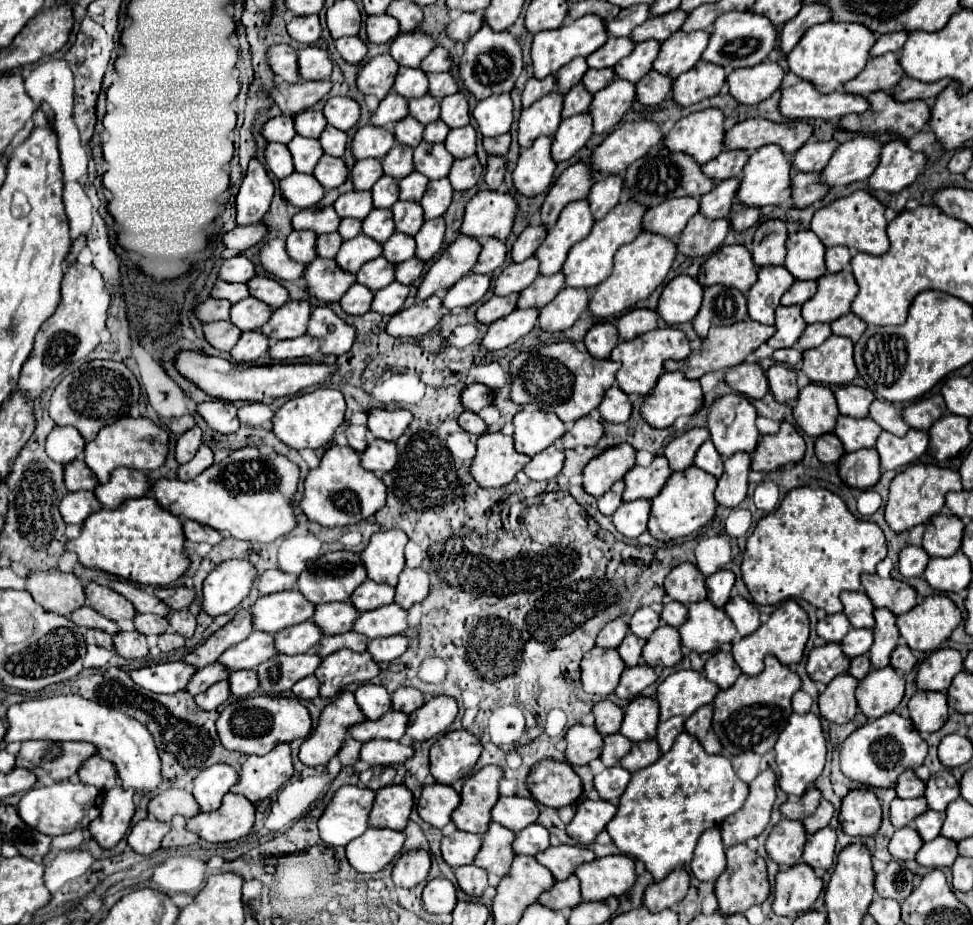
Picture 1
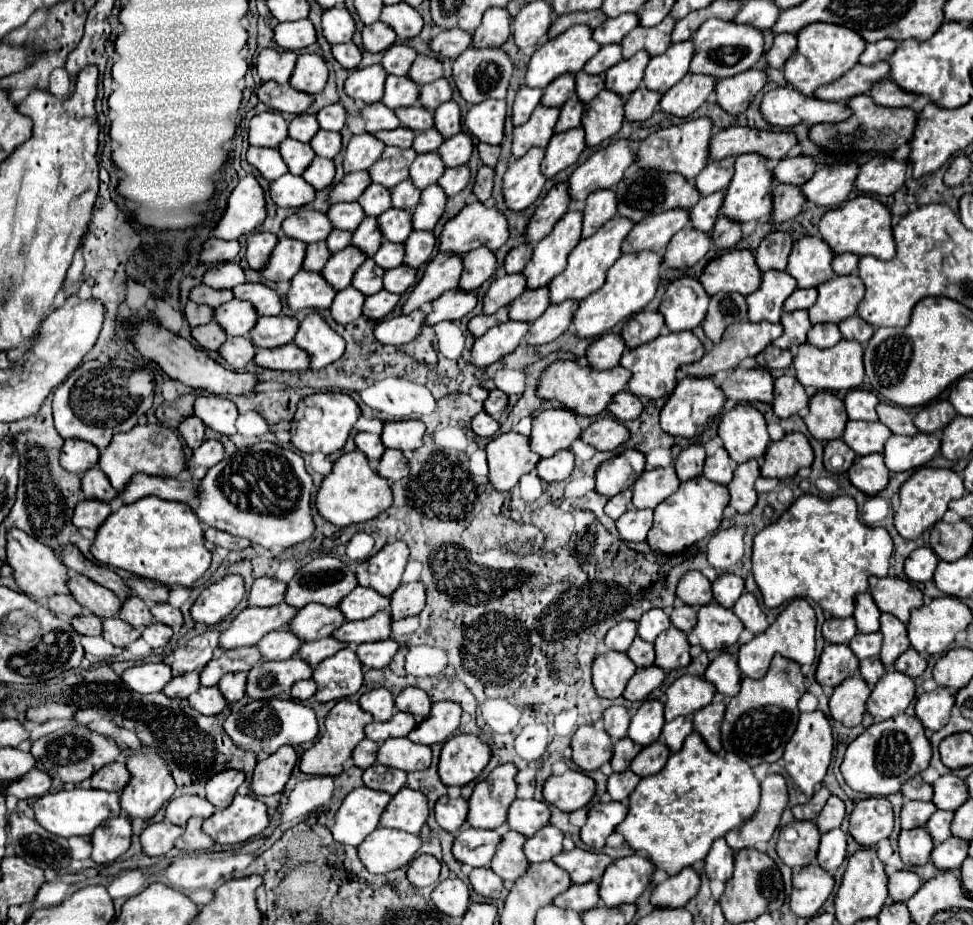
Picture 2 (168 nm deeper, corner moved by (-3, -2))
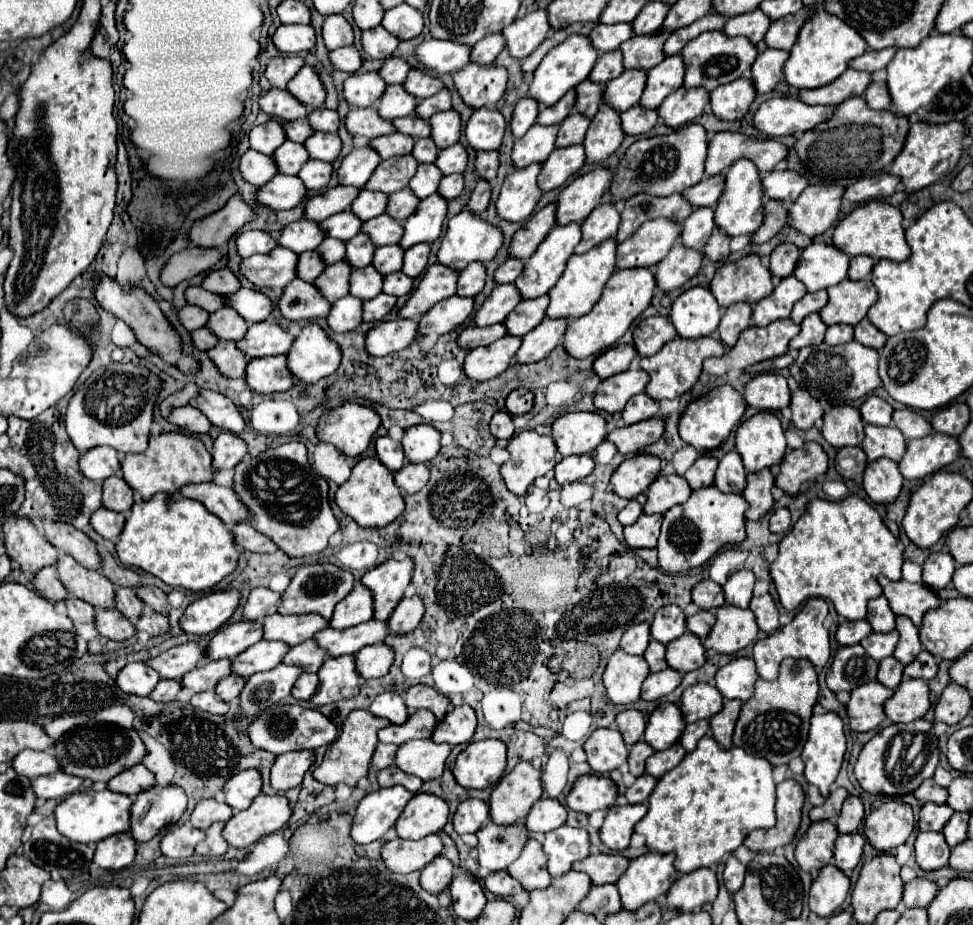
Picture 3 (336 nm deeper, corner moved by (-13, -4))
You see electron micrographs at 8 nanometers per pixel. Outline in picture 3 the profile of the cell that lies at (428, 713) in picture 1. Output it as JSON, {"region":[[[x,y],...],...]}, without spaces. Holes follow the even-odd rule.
{"region":[[[455,706],[435,728],[433,740],[435,742],[447,742],[451,746],[469,742],[473,738],[477,726],[477,718],[471,706]]]}

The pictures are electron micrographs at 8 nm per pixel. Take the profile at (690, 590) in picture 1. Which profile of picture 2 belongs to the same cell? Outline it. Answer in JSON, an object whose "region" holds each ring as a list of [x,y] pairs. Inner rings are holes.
{"region":[[[689,570],[681,576],[679,584],[677,584],[677,596],[689,604],[689,606],[703,606],[709,604],[713,600],[711,596],[711,582],[697,570]]]}

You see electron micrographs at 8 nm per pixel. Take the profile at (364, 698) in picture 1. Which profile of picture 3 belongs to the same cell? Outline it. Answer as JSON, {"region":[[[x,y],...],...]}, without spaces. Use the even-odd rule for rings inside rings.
{"region":[[[383,692],[375,698],[375,702],[369,706],[369,710],[375,714],[375,716],[381,716],[381,718],[387,718],[391,724],[403,724],[409,716],[409,710],[403,702],[401,696],[393,694],[393,692]]]}

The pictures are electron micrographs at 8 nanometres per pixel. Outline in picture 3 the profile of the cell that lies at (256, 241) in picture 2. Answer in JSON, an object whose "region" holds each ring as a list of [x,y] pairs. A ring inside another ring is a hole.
{"region":[[[245,230],[237,236],[237,254],[241,258],[249,258],[251,254],[267,254],[271,252],[277,242],[263,230]]]}

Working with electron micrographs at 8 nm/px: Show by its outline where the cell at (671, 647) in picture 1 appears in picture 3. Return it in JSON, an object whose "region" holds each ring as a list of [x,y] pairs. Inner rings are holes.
{"region":[[[685,632],[679,640],[667,644],[667,664],[681,674],[701,668],[705,664],[705,648],[701,640],[695,634]]]}

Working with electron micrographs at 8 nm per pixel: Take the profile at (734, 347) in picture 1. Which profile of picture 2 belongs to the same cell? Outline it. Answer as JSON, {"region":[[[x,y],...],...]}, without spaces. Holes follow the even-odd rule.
{"region":[[[737,322],[733,326],[729,326],[721,338],[721,342],[717,342],[701,360],[693,362],[693,364],[685,364],[681,366],[681,372],[685,372],[687,376],[697,376],[697,378],[709,378],[719,370],[733,370],[739,366],[741,360],[745,360],[747,356],[757,356],[761,350],[765,350],[775,338],[779,338],[783,334],[781,324],[769,324],[769,322]]]}

